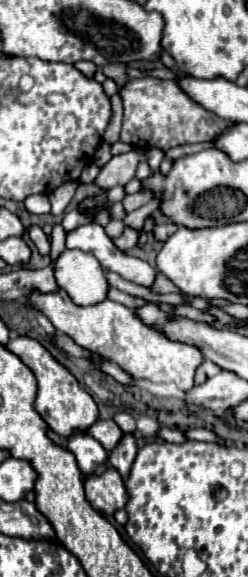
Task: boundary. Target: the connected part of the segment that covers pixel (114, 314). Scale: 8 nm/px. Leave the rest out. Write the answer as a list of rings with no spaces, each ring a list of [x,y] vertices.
[[[60,289],[58,293],[48,293],[48,295],[34,293],[30,297],[30,303],[52,321],[56,331],[68,335],[76,345],[92,353],[98,353],[108,361],[118,363],[134,379],[148,379],[152,383],[176,383],[182,391],[186,391],[194,387],[196,369],[206,361],[206,357],[202,357],[202,353],[194,349],[194,345],[182,345],[182,341],[170,341],[164,333],[158,333],[158,329],[150,329],[148,325],[142,325],[134,309],[128,309],[126,305],[110,299],[98,305],[80,307],[74,305],[74,301],[70,301],[64,289]]]

